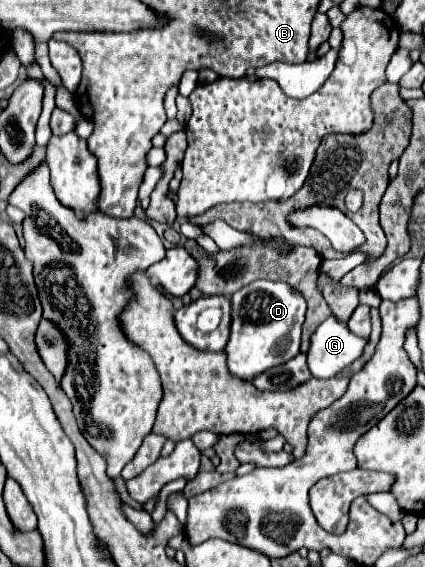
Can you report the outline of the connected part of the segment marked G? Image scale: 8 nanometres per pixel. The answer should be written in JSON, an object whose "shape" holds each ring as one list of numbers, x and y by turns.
{"shape":[[328,317,312,335,308,367,314,377,330,379,354,363,364,351,366,339,354,335,346,323]]}

